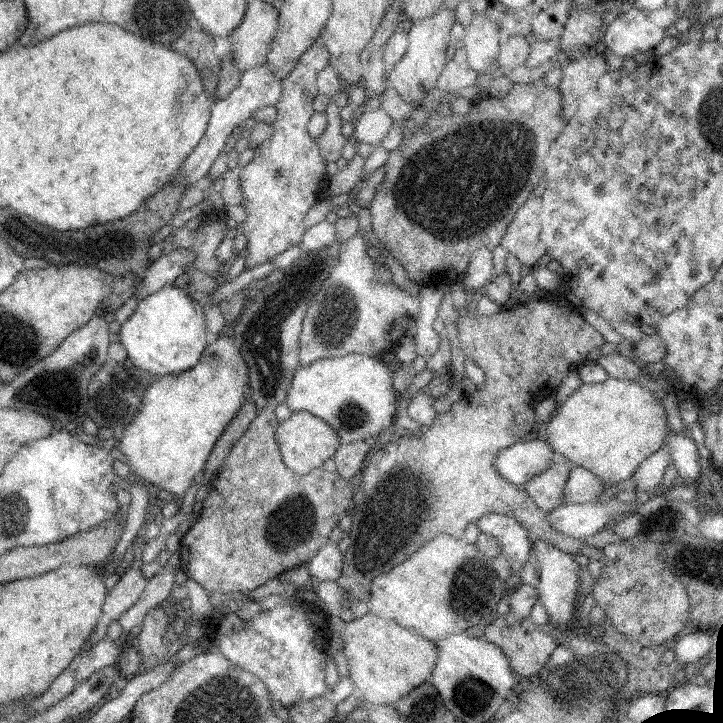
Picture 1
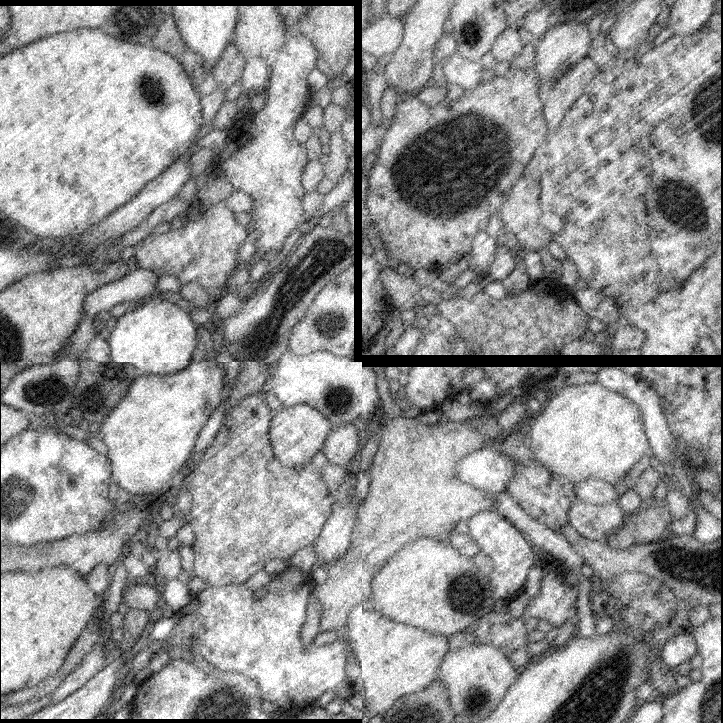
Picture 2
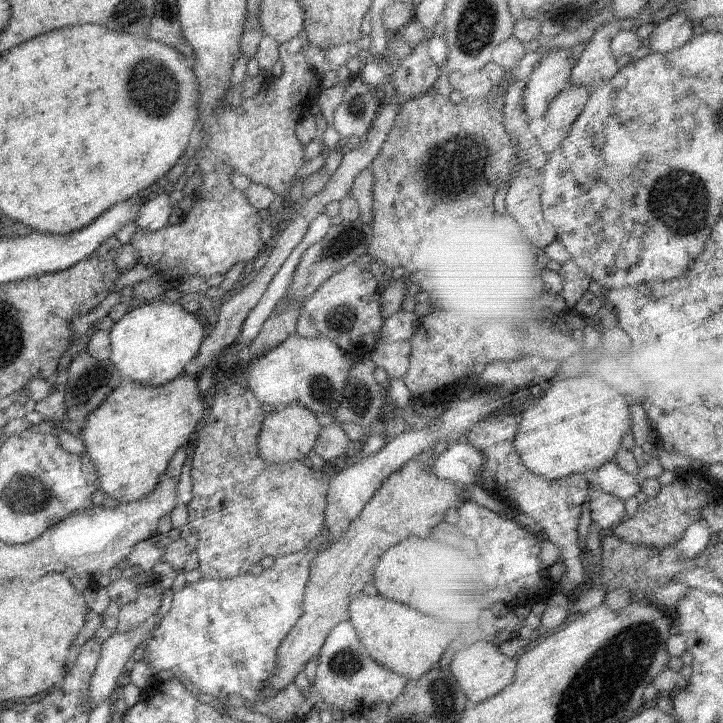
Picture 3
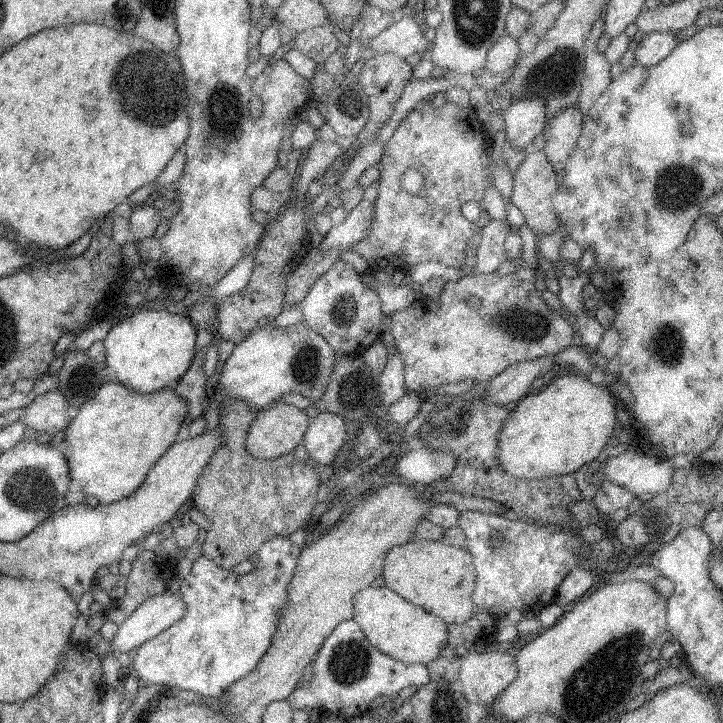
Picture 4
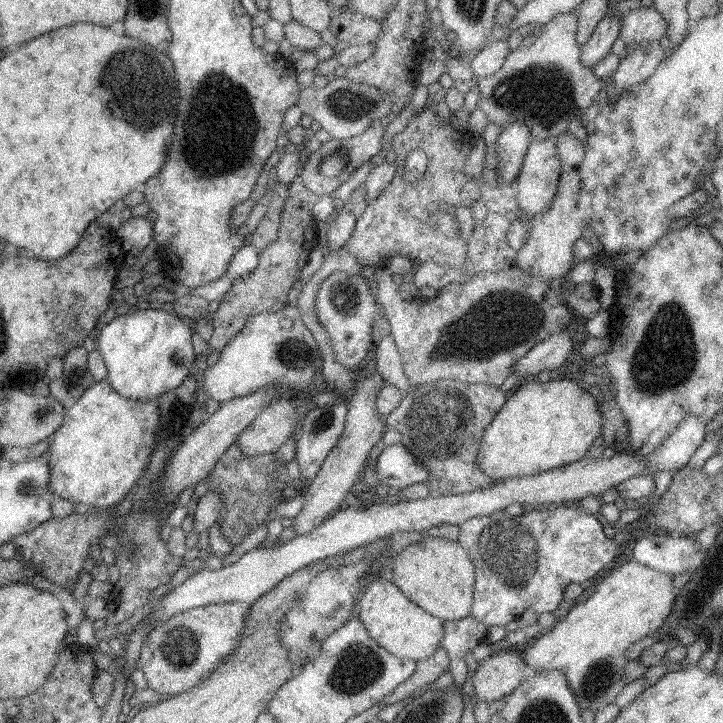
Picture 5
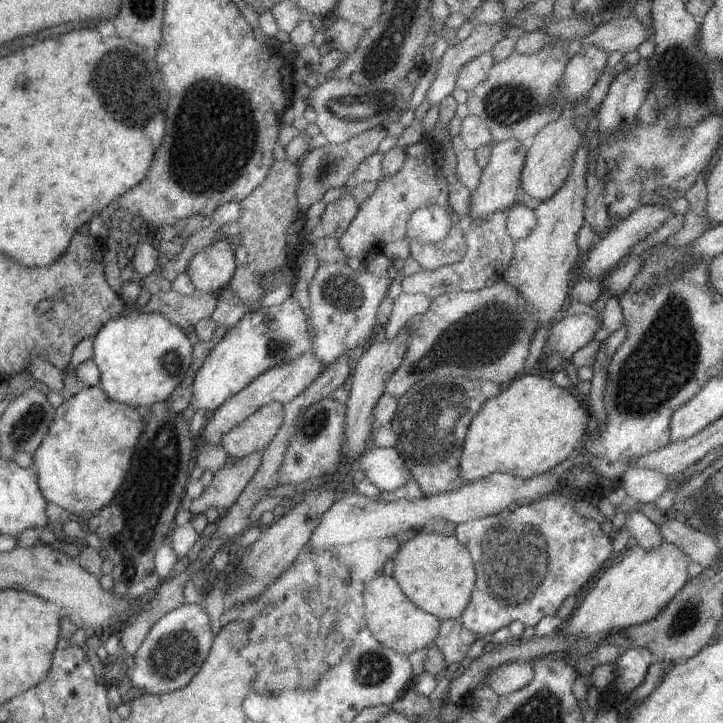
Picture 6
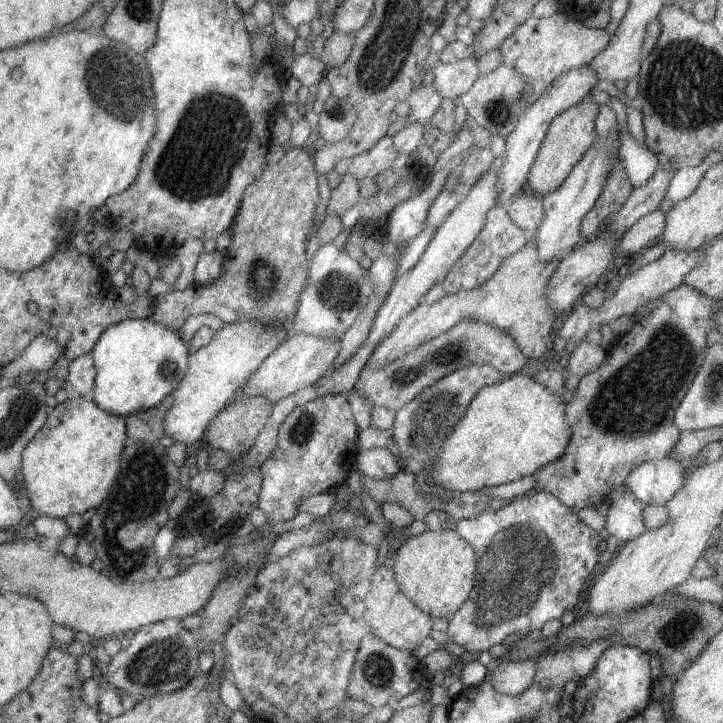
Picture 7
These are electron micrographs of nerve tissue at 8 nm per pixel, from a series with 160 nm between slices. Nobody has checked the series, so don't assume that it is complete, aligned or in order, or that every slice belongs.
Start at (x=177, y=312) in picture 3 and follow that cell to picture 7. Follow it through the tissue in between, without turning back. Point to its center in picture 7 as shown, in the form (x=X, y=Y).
(x=137, y=363)

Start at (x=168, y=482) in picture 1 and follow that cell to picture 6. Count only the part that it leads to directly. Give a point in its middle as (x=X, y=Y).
(x=83, y=460)

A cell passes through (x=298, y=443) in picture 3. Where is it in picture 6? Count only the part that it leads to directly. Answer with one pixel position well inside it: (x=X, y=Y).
(x=254, y=434)

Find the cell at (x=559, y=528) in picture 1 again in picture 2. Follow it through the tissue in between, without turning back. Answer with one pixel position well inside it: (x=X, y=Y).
(x=595, y=521)

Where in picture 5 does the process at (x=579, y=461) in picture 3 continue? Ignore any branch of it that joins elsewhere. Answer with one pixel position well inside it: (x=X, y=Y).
(x=544, y=425)

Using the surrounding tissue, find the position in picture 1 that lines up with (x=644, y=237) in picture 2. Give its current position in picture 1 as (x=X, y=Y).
(x=646, y=244)

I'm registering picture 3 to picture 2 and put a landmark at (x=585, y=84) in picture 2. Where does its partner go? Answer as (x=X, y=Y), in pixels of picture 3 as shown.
(x=587, y=91)

